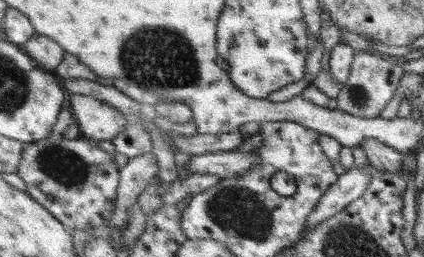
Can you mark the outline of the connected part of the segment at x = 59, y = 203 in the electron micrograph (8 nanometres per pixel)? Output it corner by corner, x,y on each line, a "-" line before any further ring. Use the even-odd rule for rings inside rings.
49,137
43,141
33,141
25,145
25,151
21,153
21,165
17,175
27,185
29,197
33,197
45,209
49,209
71,231
103,231
113,223
113,217
117,213
119,187
121,187
121,169
115,165
113,155
97,147
95,141
87,137
79,137
79,139

